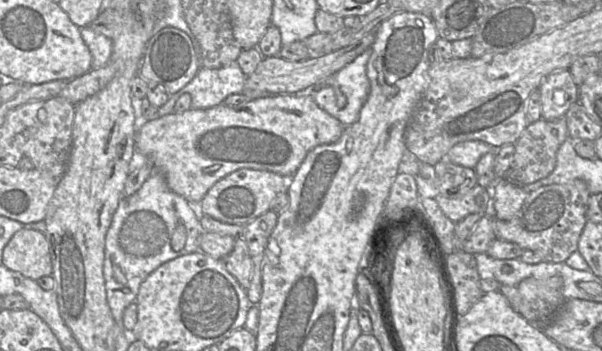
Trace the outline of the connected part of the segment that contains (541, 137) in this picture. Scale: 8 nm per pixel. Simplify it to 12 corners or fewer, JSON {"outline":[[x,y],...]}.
{"outline":[[564,117],[528,124],[503,179],[525,186],[555,168]]}

